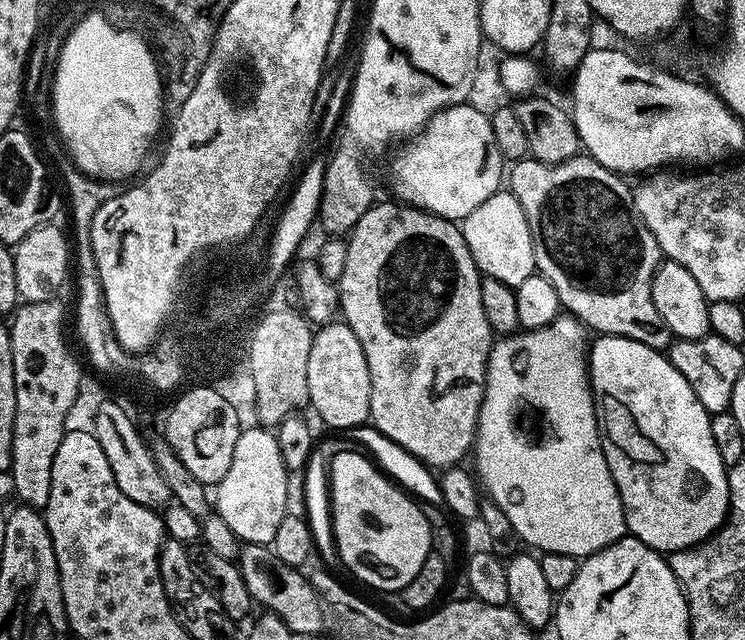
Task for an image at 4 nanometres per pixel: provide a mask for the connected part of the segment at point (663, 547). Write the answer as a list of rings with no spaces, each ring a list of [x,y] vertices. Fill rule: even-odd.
[[[600,334],[595,339],[586,352],[588,382],[592,385],[592,400],[596,403],[596,421],[600,424],[600,441],[606,454],[606,466],[610,466],[610,474],[622,502],[625,529],[661,554],[681,552],[683,548],[693,548],[695,544],[704,543],[724,525],[724,518],[728,515],[728,468],[722,462],[722,454],[718,454],[718,446],[714,446],[714,434],[710,434],[712,416],[702,406],[702,402],[698,402],[694,390],[690,390],[690,382],[686,382],[686,378],[674,370],[661,349],[642,346],[642,342],[621,336]]]

